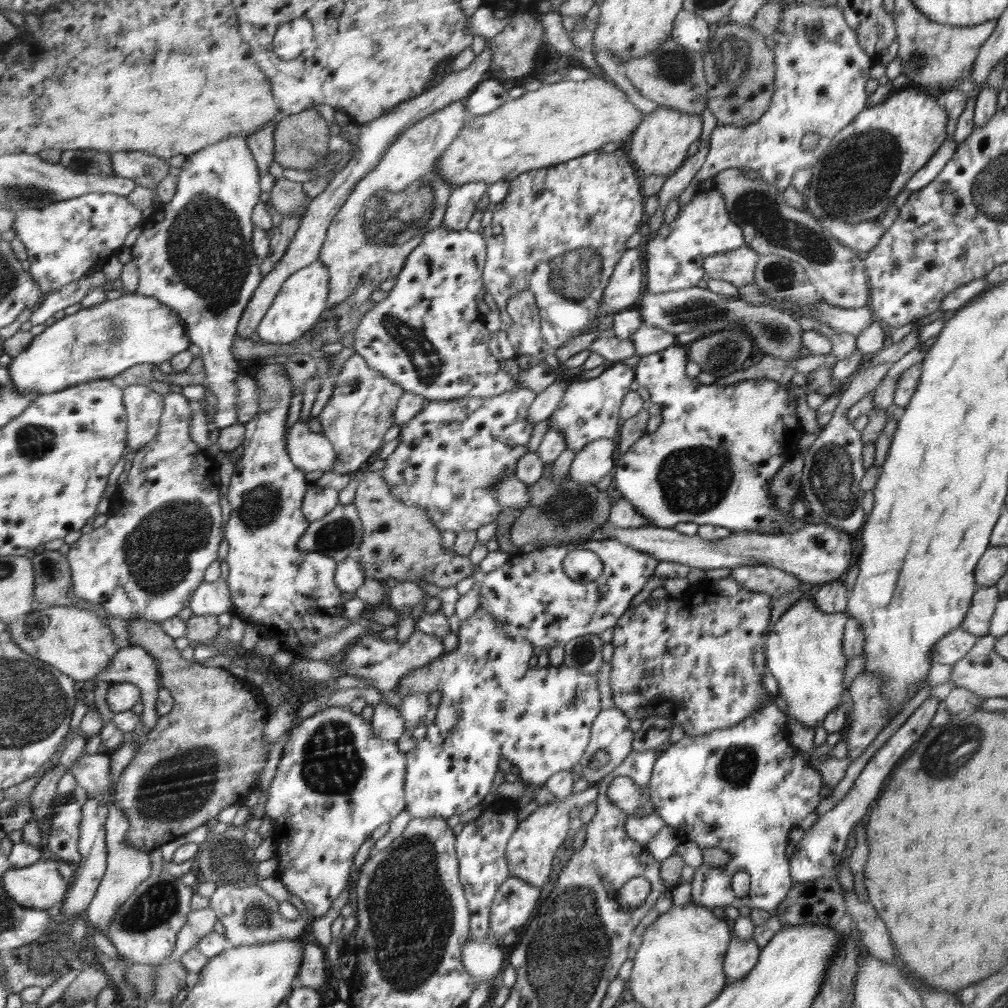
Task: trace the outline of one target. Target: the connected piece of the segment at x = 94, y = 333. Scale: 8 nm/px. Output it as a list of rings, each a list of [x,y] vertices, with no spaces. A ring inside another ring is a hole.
[[[138,292],[125,294],[119,299],[107,300],[96,306],[83,307],[72,315],[53,321],[40,333],[22,354],[13,357],[8,366],[12,380],[20,392],[39,392],[40,395],[60,392],[78,383],[89,383],[98,379],[113,379],[129,368],[142,363],[161,364],[171,361],[181,352],[188,351],[193,339],[189,325],[181,317],[181,312],[164,304],[156,296],[146,296]]]

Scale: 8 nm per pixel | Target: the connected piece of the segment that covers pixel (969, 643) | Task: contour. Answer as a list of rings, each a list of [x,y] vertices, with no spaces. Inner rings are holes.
[[[961,626],[943,636],[931,651],[931,661],[938,664],[954,664],[964,659],[982,636],[970,634]]]

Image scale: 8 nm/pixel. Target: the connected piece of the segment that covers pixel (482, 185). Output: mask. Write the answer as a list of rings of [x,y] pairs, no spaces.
[[[482,181],[455,187],[446,202],[441,225],[453,231],[465,231],[476,209],[476,202],[486,194],[489,187],[490,184]]]

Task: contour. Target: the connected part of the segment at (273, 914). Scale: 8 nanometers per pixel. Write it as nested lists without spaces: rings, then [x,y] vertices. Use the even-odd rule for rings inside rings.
[[[228,884],[220,886],[211,897],[211,907],[216,910],[219,920],[225,927],[225,935],[230,944],[236,947],[244,945],[262,945],[282,939],[296,939],[305,929],[308,920],[313,917],[302,912],[296,920],[284,918],[278,910],[279,902],[268,895],[259,884],[251,884],[246,888]]]

